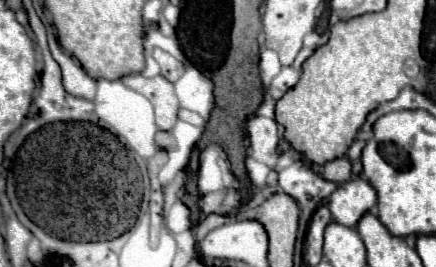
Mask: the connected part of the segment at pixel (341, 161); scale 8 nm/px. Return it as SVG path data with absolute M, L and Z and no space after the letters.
M346 156L332 160L332 162L328 162L328 164L324 166L324 176L326 176L328 180L338 182L338 184L346 182L346 180L352 176L352 162L350 162Z

